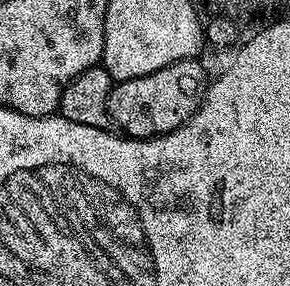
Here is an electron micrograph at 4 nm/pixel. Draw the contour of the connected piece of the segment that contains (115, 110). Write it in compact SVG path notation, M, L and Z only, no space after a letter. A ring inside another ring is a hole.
M201 60L177 61L152 75L140 75L140 79L119 81L108 95L108 115L111 122L125 136L145 139L163 137L184 124L200 107L202 96L208 88L208 76L202 70Z

